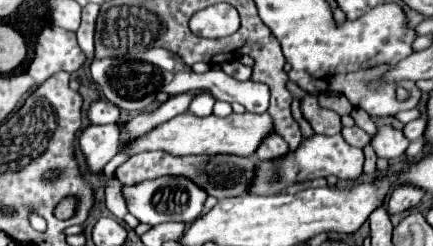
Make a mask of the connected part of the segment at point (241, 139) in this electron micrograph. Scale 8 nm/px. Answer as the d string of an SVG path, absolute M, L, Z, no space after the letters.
M183 112L163 124L159 124L157 128L153 128L151 132L147 132L145 136L137 138L135 142L123 146L123 152L129 154L137 154L137 152L145 152L145 150L163 150L175 156L185 156L185 154L237 154L237 156L251 156L255 154L257 146L261 146L261 142L273 134L273 120L271 116L265 114L251 114L251 112L243 112L243 114L229 114L225 118L217 118L217 116L205 116L205 118L197 118L195 114Z

